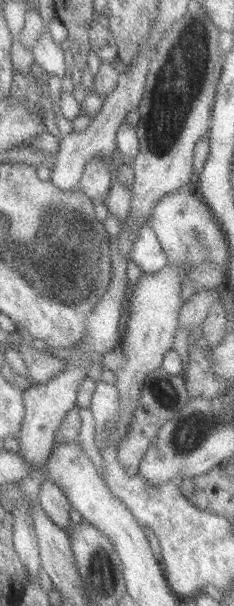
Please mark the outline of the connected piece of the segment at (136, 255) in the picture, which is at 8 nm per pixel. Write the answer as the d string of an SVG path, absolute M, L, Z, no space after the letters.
M143 224L134 235L133 246L129 250L129 260L137 265L141 274L161 272L165 268L166 257L150 229L150 225Z

